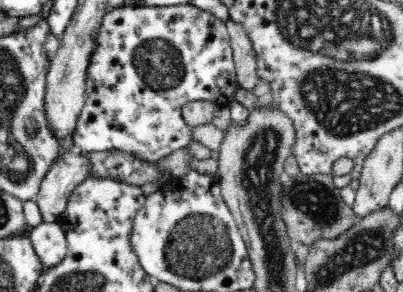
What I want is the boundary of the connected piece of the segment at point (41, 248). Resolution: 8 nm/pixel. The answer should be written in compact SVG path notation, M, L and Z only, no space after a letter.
M42 223L33 227L29 238L46 269L58 266L67 255L68 242L59 223Z

